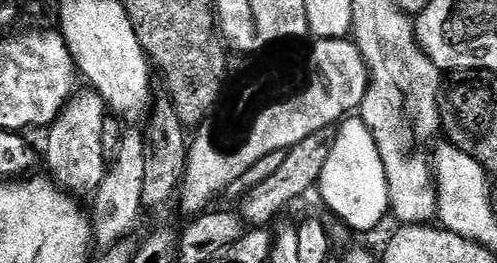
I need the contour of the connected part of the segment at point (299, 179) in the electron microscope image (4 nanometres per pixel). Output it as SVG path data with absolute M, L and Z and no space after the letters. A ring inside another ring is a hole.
M318 130L318 134L310 134L310 138L302 138L298 146L288 149L286 162L282 163L270 178L263 179L258 185L243 193L244 201L238 205L238 211L244 217L245 225L252 228L268 228L271 220L282 208L288 208L299 196L315 189L320 182L322 166L326 166L326 158L332 149L333 133L329 130Z

